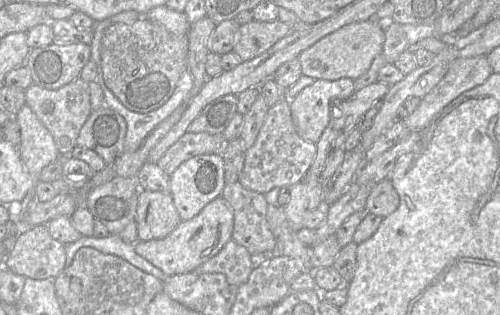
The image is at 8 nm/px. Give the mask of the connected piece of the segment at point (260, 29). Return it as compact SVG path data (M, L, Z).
M279 20L256 21L240 26L238 38L234 45L235 52L243 62L251 60L291 32L292 25Z

